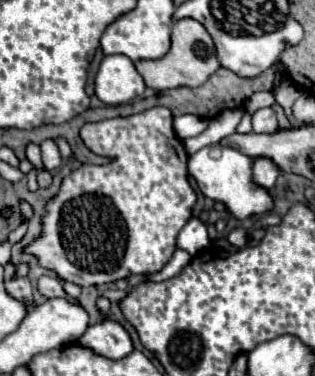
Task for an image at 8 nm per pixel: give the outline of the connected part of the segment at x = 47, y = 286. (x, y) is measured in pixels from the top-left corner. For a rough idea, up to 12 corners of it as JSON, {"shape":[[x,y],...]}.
{"shape":[[41,276],[37,290],[45,298],[69,298],[61,280]]}

